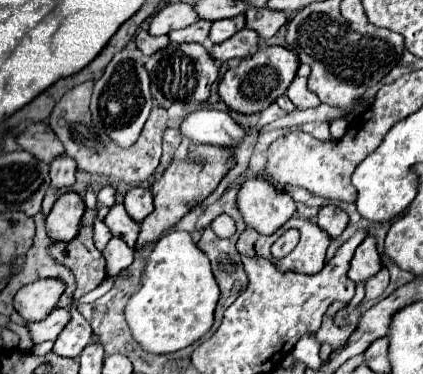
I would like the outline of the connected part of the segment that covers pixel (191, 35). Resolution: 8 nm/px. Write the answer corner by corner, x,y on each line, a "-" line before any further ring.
199,20
193,26
187,26
183,30
173,30
171,32
171,40
181,44
181,42
199,42
205,44
209,38
209,30
211,30
211,22
209,20

